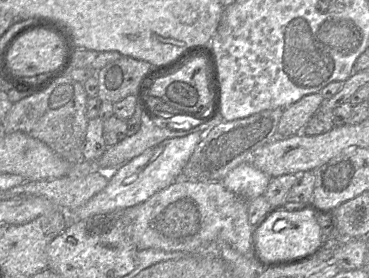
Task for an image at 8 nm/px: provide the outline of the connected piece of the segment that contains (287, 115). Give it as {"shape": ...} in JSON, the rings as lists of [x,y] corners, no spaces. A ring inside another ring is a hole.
{"shape":[[[314,93],[285,108],[278,125],[279,137],[301,133],[310,118],[319,110],[323,100],[320,93]]]}

